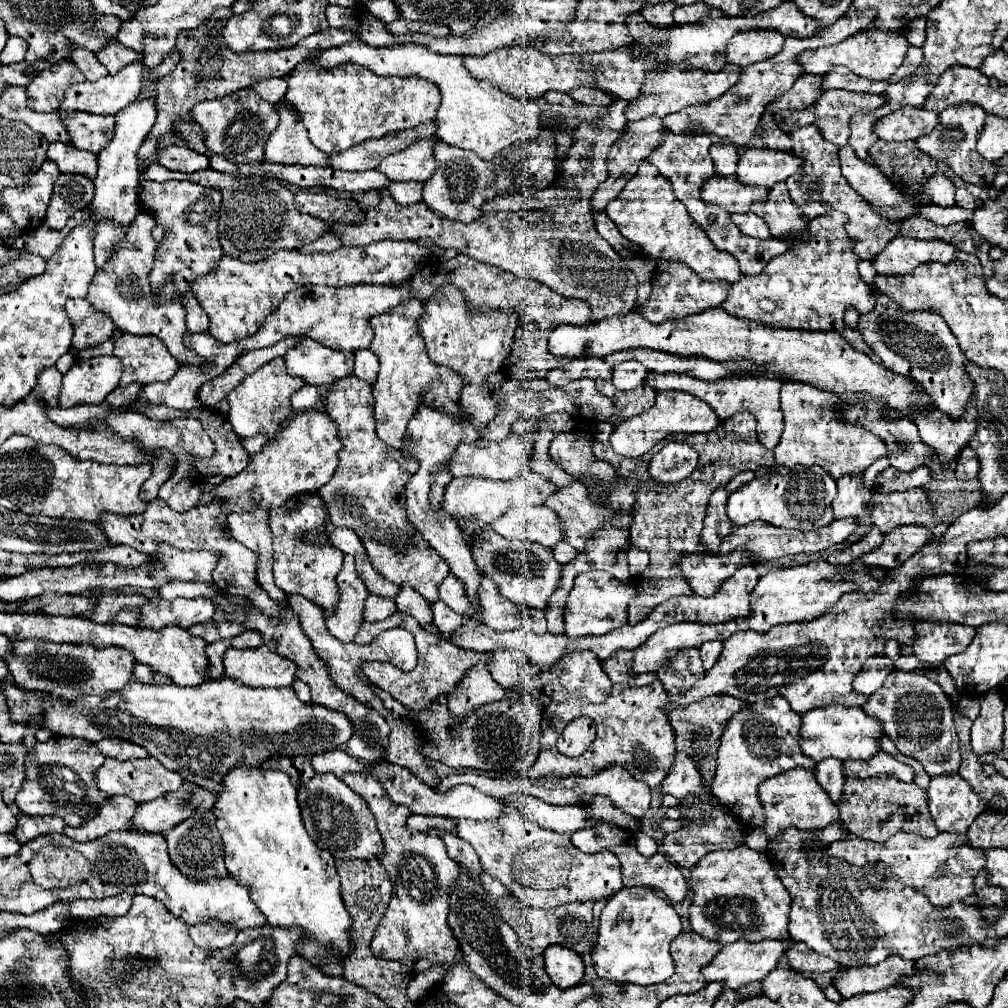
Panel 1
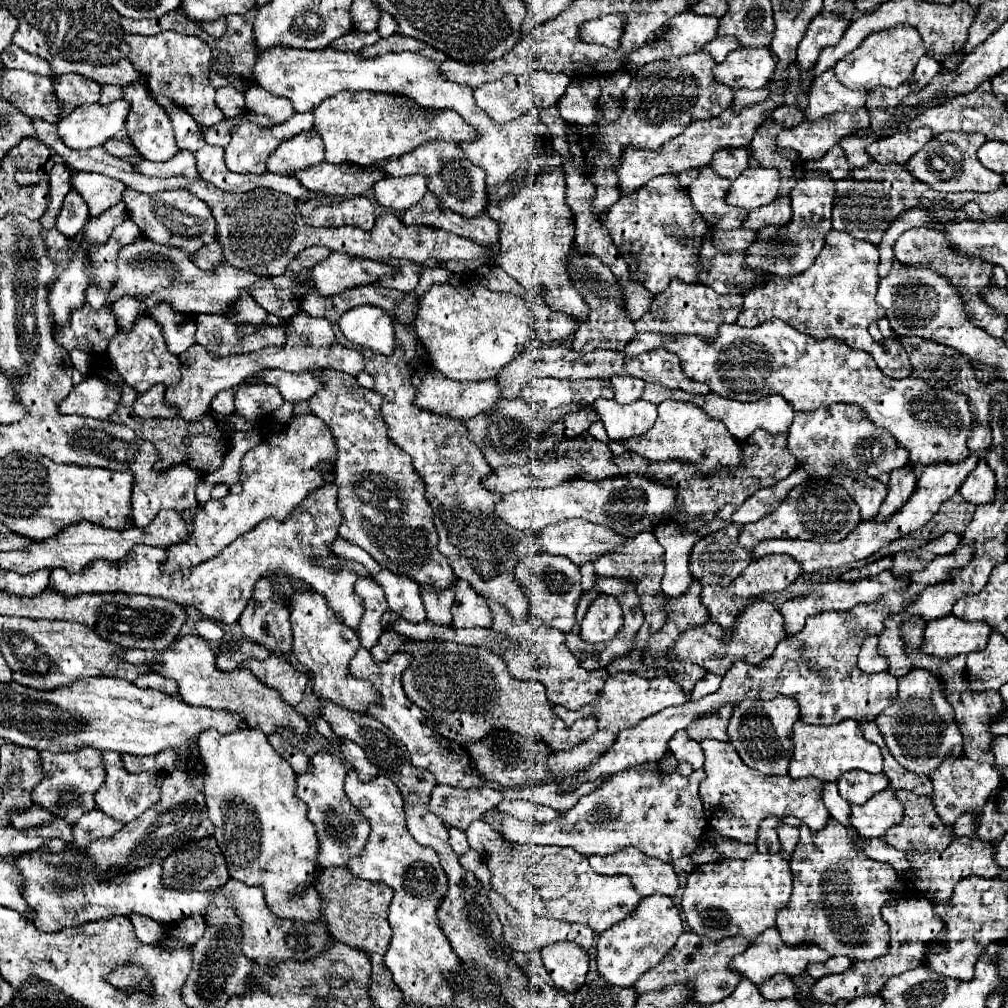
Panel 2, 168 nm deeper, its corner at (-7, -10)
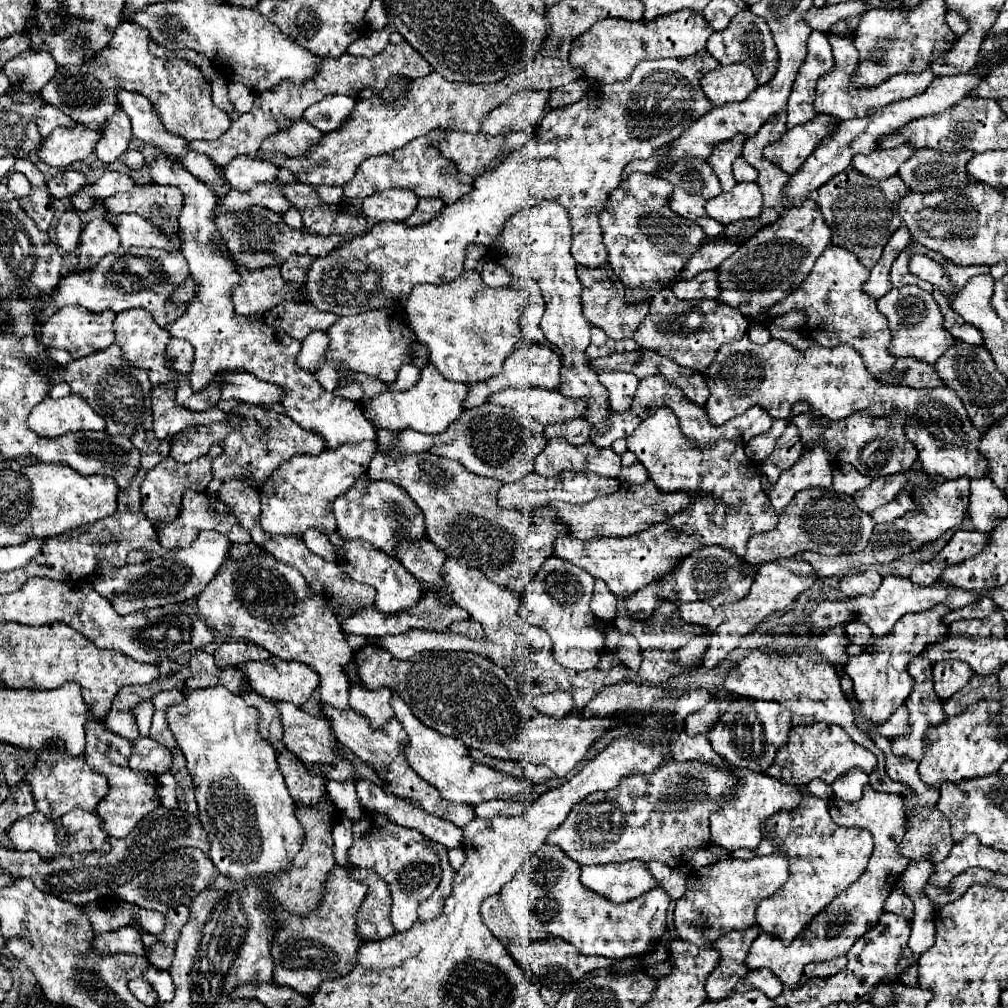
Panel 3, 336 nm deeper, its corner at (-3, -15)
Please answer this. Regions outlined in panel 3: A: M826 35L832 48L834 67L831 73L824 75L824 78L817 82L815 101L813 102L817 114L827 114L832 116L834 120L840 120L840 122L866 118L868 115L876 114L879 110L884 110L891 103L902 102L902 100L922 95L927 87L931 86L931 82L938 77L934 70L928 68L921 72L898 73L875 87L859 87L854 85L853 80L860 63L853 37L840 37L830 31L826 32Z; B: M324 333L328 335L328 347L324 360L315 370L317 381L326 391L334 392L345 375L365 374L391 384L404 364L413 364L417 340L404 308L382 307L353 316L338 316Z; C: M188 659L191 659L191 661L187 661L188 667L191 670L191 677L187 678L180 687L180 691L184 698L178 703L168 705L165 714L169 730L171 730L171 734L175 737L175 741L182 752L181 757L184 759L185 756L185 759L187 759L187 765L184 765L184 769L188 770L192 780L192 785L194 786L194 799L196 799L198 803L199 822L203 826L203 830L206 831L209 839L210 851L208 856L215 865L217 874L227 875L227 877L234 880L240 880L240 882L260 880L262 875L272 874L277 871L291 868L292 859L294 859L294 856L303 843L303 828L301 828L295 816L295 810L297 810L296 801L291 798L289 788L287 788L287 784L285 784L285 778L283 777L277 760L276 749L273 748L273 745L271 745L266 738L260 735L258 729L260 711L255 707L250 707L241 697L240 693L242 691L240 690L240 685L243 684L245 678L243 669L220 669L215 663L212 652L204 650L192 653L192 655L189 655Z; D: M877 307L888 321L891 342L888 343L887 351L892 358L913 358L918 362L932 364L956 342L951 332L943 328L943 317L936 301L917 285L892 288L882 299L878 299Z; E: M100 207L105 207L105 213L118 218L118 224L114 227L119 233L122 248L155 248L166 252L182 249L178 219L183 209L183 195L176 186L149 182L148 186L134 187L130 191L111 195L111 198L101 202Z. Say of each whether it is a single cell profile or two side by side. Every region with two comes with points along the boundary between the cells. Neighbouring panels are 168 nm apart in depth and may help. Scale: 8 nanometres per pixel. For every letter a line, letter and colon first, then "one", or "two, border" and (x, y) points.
A: one
B: one
C: two, border (182, 685), (188, 689), (225, 685), (232, 692), (239, 694)
D: one
E: two, border (115, 215), (123, 212), (138, 213), (160, 227), (166, 234), (179, 233)

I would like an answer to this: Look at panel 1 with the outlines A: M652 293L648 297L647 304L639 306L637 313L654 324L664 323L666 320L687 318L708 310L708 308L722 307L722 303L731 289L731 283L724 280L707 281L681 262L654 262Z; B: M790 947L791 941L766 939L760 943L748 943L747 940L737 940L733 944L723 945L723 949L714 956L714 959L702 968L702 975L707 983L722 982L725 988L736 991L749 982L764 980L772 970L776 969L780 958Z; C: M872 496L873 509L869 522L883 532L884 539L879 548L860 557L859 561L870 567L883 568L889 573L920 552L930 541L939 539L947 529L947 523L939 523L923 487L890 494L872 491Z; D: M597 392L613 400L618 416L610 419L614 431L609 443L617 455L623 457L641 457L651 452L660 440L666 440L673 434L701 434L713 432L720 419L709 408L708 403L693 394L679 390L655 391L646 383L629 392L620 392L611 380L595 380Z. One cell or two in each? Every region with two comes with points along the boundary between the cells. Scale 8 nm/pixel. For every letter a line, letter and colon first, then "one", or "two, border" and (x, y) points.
A: one
B: one
C: two, border (884, 535), (900, 524), (918, 524), (927, 527), (932, 532), (933, 538)
D: two, border (656, 391), (654, 402), (646, 411), (631, 416), (614, 427)

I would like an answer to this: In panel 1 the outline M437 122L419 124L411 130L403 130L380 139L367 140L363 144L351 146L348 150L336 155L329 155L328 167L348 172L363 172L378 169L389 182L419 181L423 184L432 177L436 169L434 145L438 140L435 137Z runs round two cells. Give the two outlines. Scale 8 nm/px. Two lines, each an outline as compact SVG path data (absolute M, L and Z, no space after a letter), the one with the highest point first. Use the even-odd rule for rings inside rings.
M437 122L419 124L411 130L403 130L380 139L367 140L363 144L351 146L336 155L329 155L328 167L348 172L363 172L377 169L385 158L399 154L420 140L435 137Z
M438 137L418 140L399 154L393 154L377 166L389 182L419 181L423 184L436 169L434 145Z

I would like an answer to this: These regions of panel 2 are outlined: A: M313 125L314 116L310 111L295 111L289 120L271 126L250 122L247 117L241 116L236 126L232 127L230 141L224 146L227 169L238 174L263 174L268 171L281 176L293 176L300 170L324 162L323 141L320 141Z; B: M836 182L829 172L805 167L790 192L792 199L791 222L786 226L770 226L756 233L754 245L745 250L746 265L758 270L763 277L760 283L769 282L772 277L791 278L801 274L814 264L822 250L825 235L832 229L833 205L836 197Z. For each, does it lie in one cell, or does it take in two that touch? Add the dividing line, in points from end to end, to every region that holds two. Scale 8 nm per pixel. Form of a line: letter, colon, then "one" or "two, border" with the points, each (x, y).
A: two, border (312, 129), (307, 129), (283, 140), (266, 158), (265, 167), (267, 170)
B: one

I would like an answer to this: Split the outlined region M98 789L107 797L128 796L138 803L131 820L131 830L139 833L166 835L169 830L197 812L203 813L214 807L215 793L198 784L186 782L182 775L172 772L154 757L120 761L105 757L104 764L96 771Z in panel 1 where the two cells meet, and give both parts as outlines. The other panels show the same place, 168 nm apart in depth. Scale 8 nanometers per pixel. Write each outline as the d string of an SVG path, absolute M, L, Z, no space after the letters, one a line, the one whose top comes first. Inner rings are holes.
M151 756L146 759L125 761L105 757L104 764L96 771L98 789L104 792L107 797L128 796L136 803L152 801L167 795L169 792L175 792L181 788L184 781L182 775L166 769L158 759Z
M184 781L179 790L152 801L138 803L131 820L131 830L166 835L169 830L197 812L214 807L215 793L198 784Z

